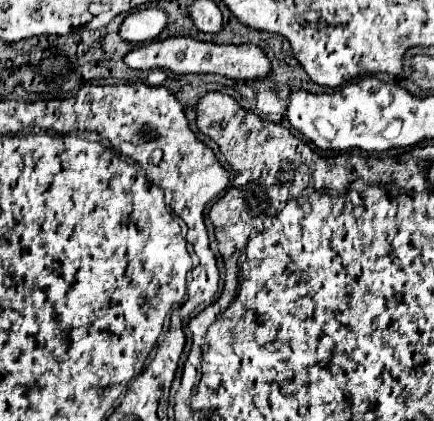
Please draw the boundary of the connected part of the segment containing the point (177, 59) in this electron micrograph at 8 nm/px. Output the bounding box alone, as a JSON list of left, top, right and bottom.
[125,36,271,80]

